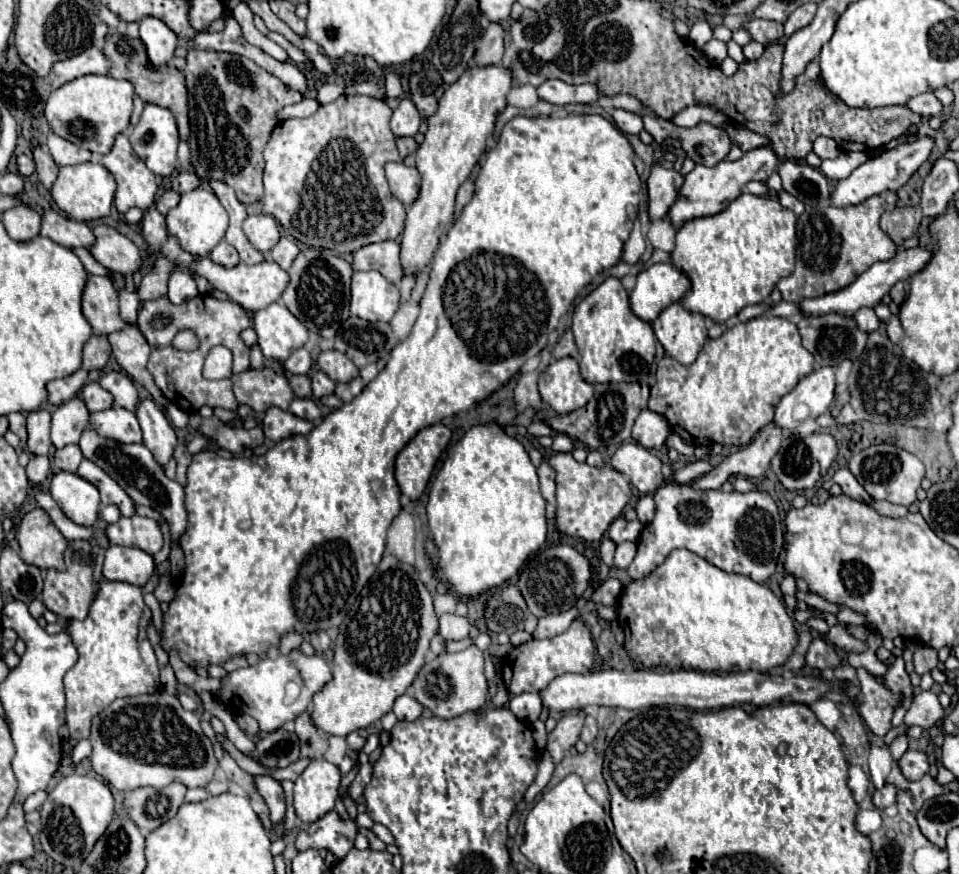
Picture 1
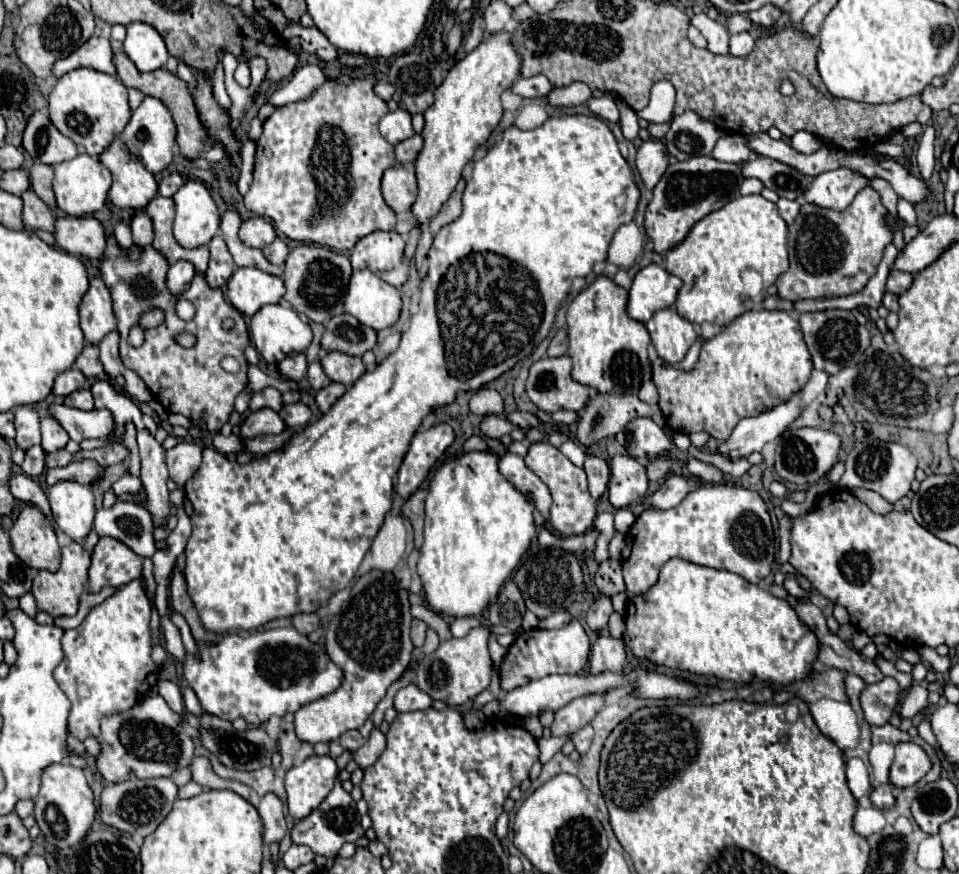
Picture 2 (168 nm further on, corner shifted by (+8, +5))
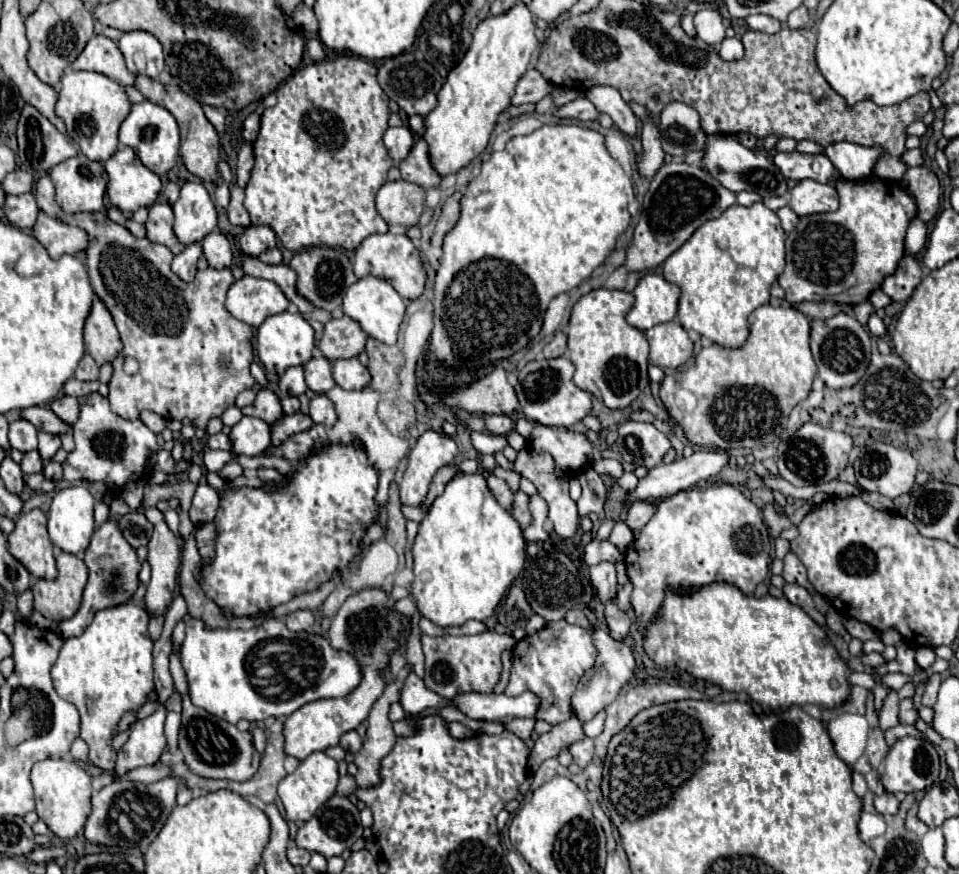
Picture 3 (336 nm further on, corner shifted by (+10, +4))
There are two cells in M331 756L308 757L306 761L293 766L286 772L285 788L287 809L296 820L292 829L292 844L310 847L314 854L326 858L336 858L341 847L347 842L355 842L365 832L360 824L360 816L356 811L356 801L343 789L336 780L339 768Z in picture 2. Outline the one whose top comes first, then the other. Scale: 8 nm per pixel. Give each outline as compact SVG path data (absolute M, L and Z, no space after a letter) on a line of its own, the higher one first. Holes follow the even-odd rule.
M313 755L286 772L286 803L294 820L308 817L332 791L339 773L334 759Z
M336 781L336 785L319 807L308 817L295 822L294 829L291 831L292 844L310 847L314 854L322 857L336 858L345 843L355 842L360 836L365 835L360 824L360 816L356 811L356 803L351 794L343 789L343 785L340 785L340 781Z

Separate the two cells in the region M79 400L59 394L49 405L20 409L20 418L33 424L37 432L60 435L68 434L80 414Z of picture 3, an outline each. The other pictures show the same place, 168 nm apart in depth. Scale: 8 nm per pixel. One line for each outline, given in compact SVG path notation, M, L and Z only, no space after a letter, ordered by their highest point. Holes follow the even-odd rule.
M59 394L58 397L49 403L49 408L63 420L68 427L72 427L80 414L81 405L79 400L72 396Z
M49 405L20 409L20 418L33 424L37 432L41 431L55 435L60 435L60 433L68 434L70 432L70 427L50 410Z

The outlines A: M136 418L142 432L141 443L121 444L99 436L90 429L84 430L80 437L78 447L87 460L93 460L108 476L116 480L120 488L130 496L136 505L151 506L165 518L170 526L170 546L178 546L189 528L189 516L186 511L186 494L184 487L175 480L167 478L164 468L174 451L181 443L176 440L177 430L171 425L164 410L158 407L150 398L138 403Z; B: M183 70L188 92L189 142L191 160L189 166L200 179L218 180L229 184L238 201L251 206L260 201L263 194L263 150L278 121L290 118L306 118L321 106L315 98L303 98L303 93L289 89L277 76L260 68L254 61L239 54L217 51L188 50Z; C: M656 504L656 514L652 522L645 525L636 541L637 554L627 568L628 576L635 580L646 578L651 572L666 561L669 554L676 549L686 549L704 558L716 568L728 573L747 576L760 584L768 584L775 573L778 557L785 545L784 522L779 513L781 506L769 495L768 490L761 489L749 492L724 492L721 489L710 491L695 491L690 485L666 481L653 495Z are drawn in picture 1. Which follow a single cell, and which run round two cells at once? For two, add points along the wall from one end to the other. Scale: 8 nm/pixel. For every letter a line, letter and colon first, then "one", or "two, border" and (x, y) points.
A: two, border (140, 443), (152, 456), (163, 469)
B: two, border (303, 99), (285, 105), (275, 116), (279, 120)
C: one

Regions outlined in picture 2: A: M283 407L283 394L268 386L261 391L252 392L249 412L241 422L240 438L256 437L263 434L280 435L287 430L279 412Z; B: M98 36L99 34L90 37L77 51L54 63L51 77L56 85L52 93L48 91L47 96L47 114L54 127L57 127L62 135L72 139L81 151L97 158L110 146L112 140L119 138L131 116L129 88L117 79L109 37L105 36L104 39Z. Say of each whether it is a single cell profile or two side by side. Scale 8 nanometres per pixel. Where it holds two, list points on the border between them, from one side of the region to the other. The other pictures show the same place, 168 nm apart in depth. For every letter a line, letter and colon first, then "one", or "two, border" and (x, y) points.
A: two, border (250, 411), (266, 406), (278, 412)
B: two, border (115, 76), (93, 68), (79, 67), (65, 72), (54, 81)

